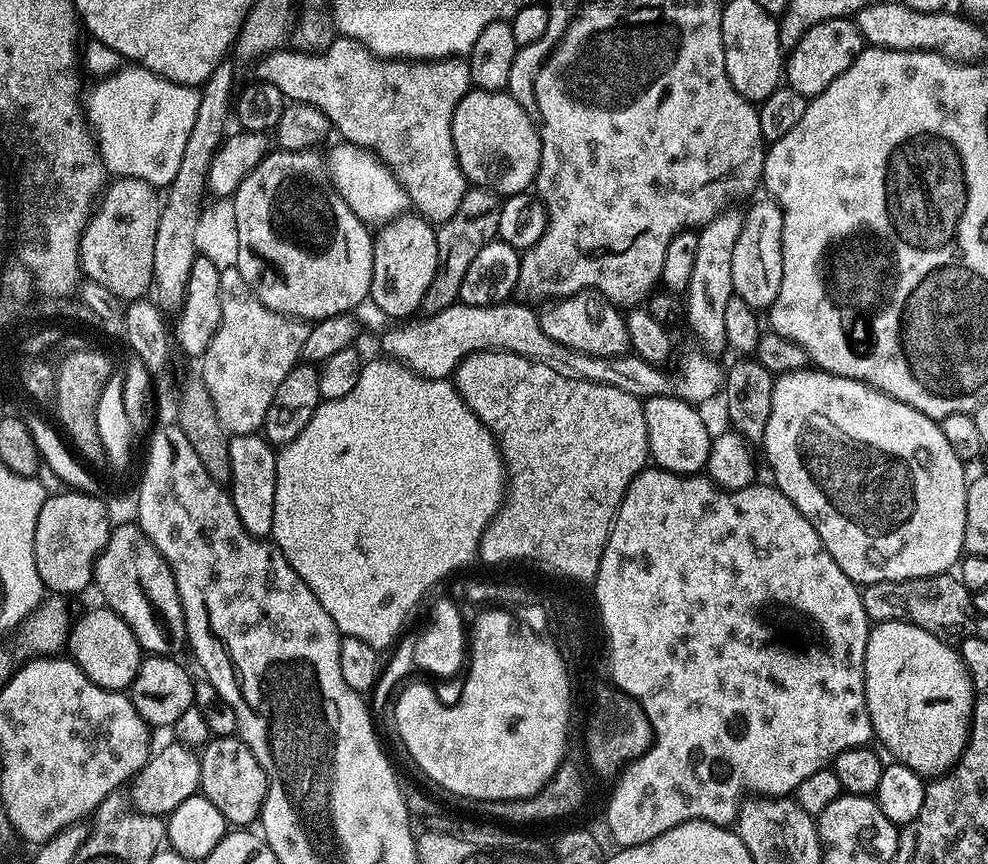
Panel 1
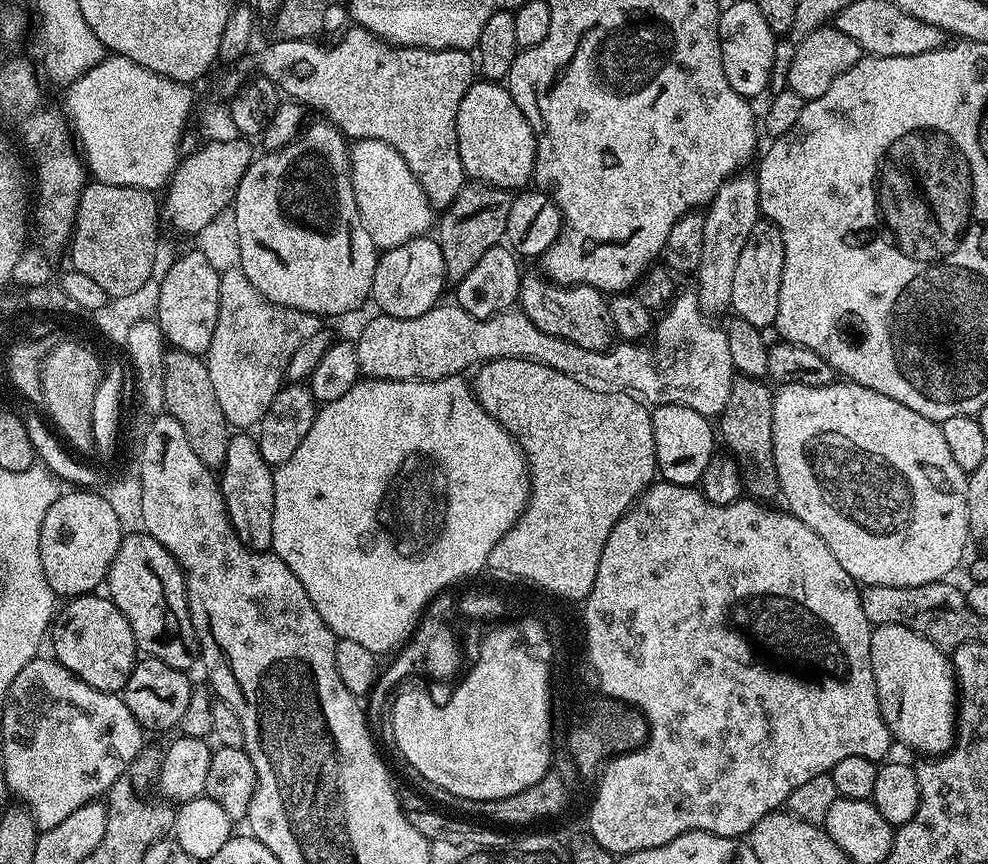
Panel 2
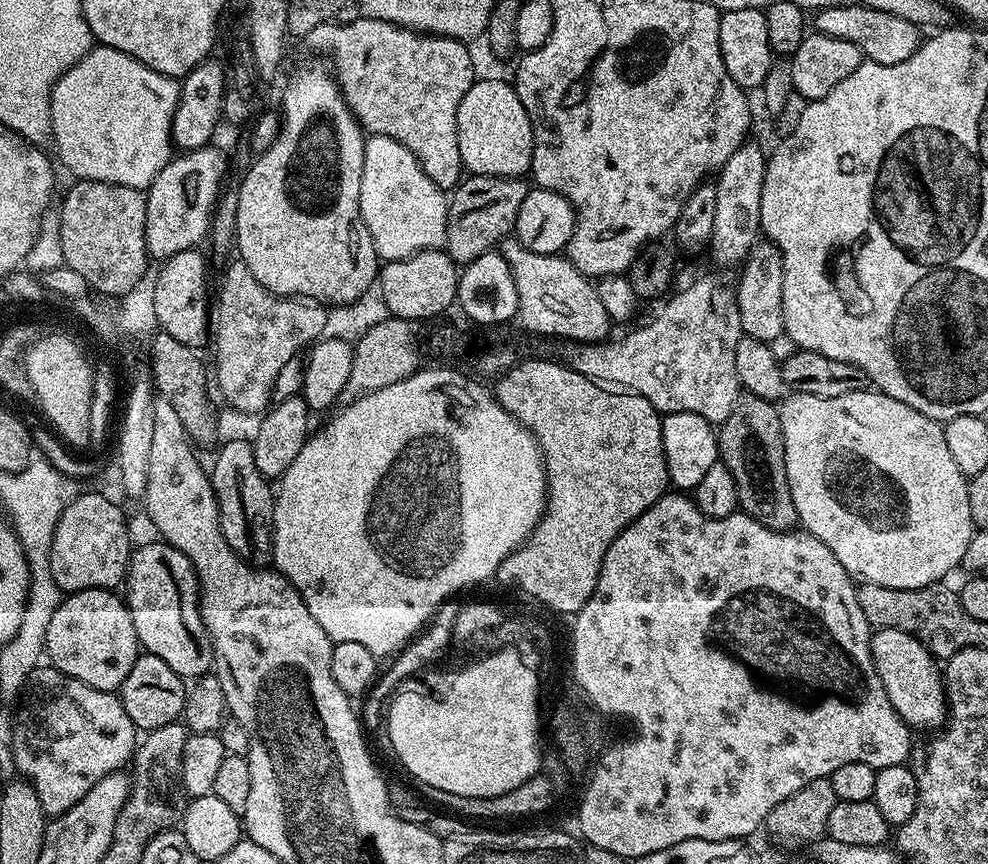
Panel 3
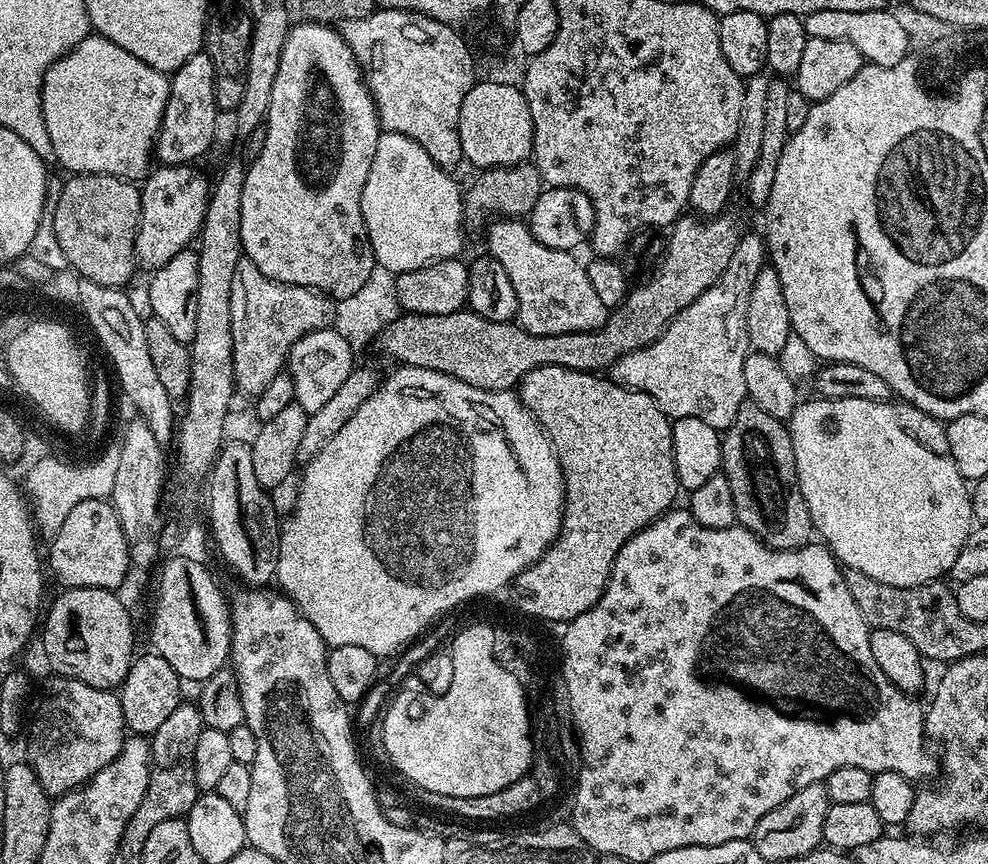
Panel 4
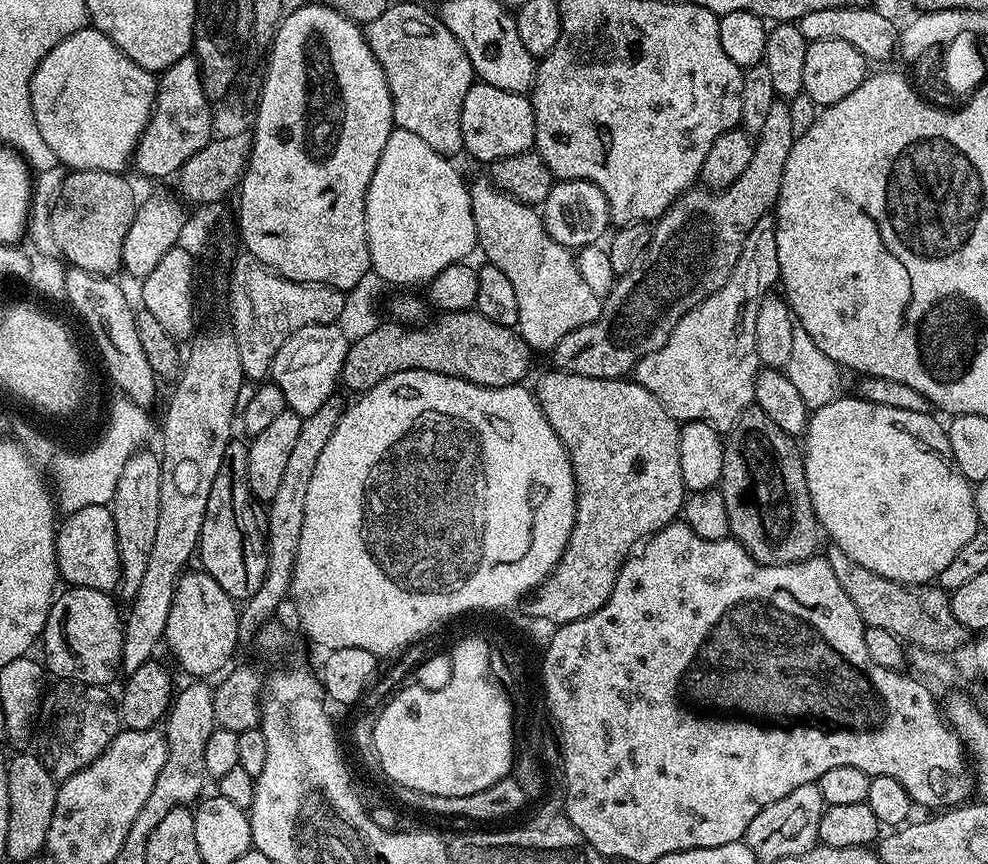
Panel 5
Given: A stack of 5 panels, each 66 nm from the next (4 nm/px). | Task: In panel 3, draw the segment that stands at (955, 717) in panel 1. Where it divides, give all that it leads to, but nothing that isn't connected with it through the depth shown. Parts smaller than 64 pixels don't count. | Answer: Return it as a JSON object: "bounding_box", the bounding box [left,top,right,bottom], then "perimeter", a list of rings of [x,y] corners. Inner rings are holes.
{"bounding_box":[872,628,946,729],"perimeter":[[[877,628],[872,634],[872,661],[878,678],[882,678],[882,686],[886,686],[890,706],[894,706],[909,728],[939,729],[945,723],[946,697],[942,668],[937,657],[918,638],[902,630]]]}

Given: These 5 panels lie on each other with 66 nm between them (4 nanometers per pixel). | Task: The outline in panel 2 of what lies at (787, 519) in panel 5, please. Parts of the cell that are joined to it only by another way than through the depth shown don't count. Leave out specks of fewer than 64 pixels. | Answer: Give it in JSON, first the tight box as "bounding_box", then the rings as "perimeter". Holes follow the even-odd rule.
{"bounding_box":[718,375,780,502],"perimeter":[[[737,375],[733,379],[730,398],[718,417],[718,436],[740,468],[744,492],[757,502],[772,502],[780,496],[778,470],[774,462],[774,392],[764,383],[763,379],[754,376]]]}

